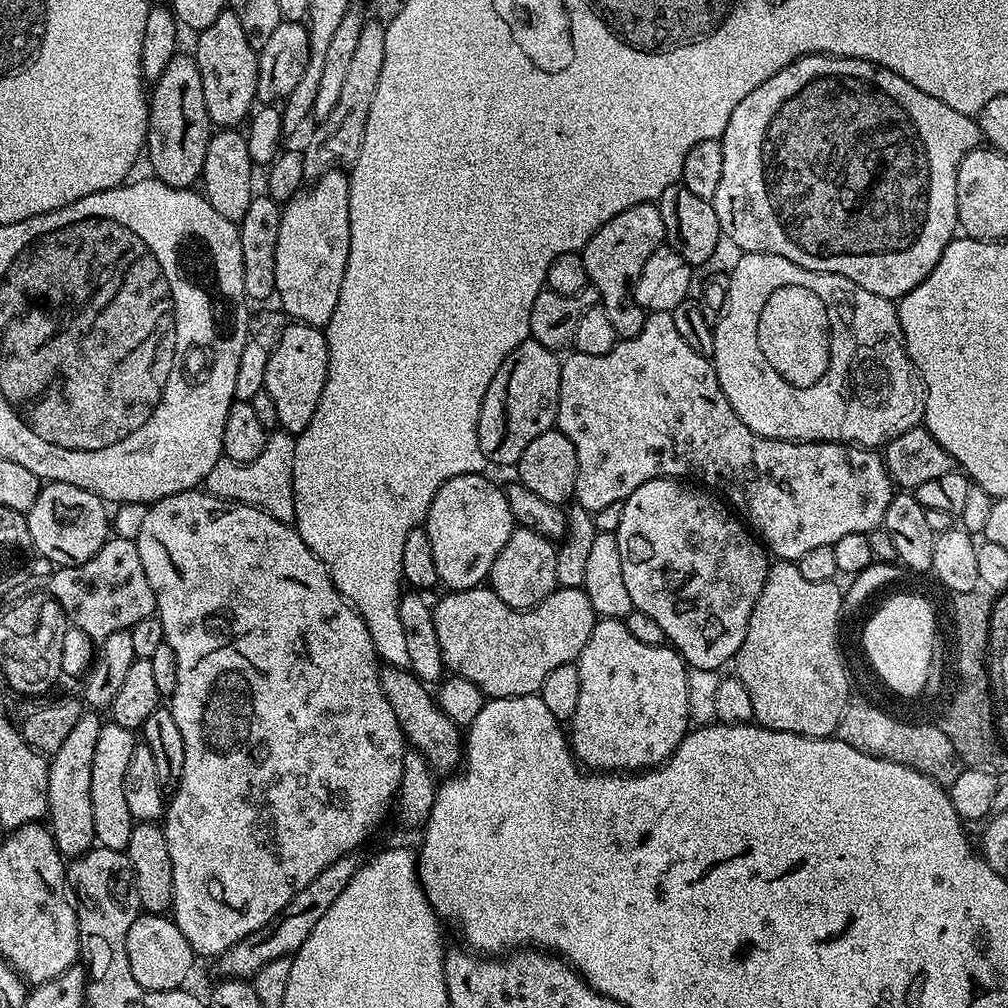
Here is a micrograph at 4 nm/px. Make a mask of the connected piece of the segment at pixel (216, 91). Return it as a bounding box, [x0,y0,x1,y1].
[196,10,258,130]

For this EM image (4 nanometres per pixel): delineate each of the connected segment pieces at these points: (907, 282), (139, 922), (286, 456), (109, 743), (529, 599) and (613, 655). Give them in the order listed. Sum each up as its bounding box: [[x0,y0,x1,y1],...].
[[712,56,977,302],[126,912,196,993],[203,430,296,524],[90,722,138,851],[490,527,556,610],[570,619,690,774]]

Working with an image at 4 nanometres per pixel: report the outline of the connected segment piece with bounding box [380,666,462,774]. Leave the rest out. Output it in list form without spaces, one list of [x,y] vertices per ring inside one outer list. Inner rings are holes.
[[[381,667],[380,685],[382,694],[386,694],[386,702],[390,702],[390,710],[394,710],[394,718],[398,718],[398,726],[404,732],[404,739],[413,749],[422,754],[433,773],[451,773],[462,764],[462,732],[461,729],[441,710],[439,703],[427,692],[425,685],[412,672],[405,668]]]

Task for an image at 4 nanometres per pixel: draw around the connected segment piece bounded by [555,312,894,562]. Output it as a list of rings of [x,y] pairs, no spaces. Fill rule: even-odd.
[[[671,312],[647,313],[640,333],[629,340],[621,339],[614,346],[614,350],[610,350],[610,354],[595,356],[573,351],[568,355],[563,357],[560,365],[560,397],[558,398],[555,427],[562,434],[566,434],[566,438],[570,438],[576,451],[578,478],[576,479],[574,500],[575,503],[580,503],[588,514],[602,510],[602,506],[623,502],[627,496],[634,494],[634,490],[638,490],[638,486],[651,480],[691,478],[719,493],[741,517],[748,516],[747,523],[750,525],[751,531],[763,541],[767,551],[780,562],[799,562],[802,554],[807,554],[817,546],[832,546],[834,542],[838,542],[838,538],[843,538],[846,534],[870,533],[883,525],[886,506],[890,506],[894,495],[894,483],[888,476],[883,455],[879,451],[861,448],[855,444],[831,444],[830,442],[802,444],[798,440],[771,440],[765,436],[756,436],[754,430],[750,430],[746,426],[746,422],[742,422],[742,418],[738,418],[738,414],[734,414],[734,406],[730,406],[730,402],[726,402],[726,394],[722,394],[722,386],[718,386],[718,374],[711,359],[702,354],[694,354],[694,350],[690,350],[689,344],[682,342],[678,329],[674,327]]]

